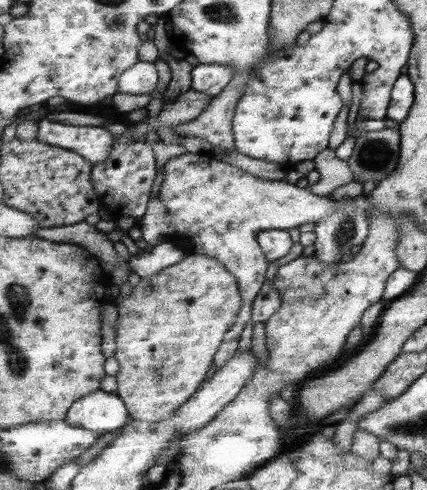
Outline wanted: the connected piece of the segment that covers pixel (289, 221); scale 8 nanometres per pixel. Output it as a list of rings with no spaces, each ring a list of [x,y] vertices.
[[[183,153],[169,159],[164,165],[164,180],[160,188],[160,200],[166,205],[170,215],[171,225],[176,227],[175,241],[191,254],[209,256],[227,266],[231,272],[238,277],[239,290],[243,296],[242,311],[238,313],[234,325],[227,333],[223,344],[219,347],[219,352],[214,360],[215,370],[225,367],[227,361],[237,355],[239,344],[241,344],[241,334],[247,328],[247,322],[252,321],[254,312],[254,302],[257,295],[261,292],[265,284],[265,274],[269,268],[270,260],[259,254],[257,239],[264,231],[270,230],[289,230],[298,228],[303,224],[319,224],[329,219],[338,208],[342,208],[339,202],[333,198],[318,196],[309,189],[299,187],[296,184],[288,184],[285,180],[264,180],[253,177],[252,174],[227,164],[217,156],[210,153]]]

